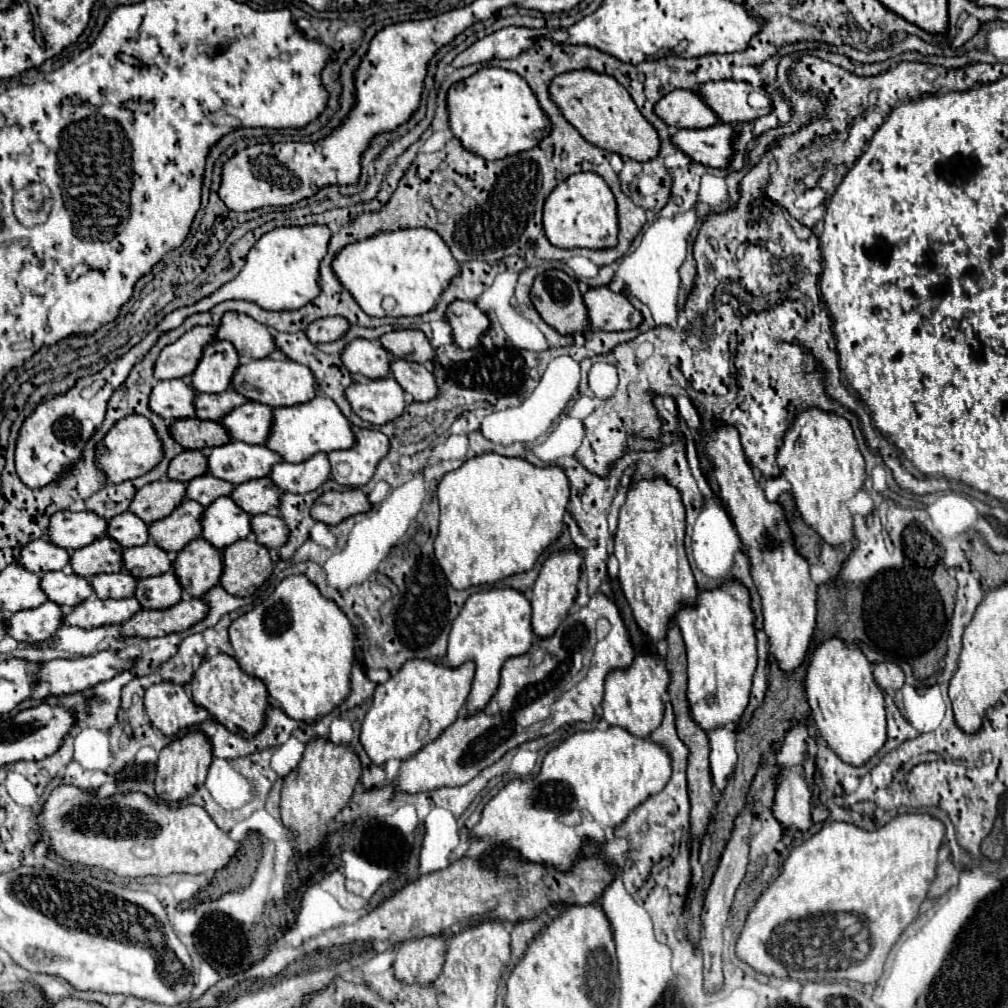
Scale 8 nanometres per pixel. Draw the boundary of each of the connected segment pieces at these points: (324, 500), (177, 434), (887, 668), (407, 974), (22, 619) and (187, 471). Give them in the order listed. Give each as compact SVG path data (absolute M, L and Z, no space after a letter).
M360 489L326 491L314 501L314 505L310 507L310 515L312 519L322 521L326 525L338 525L346 517L364 513L368 509L370 509L370 503Z
M196 417L178 419L170 427L170 435L184 449L210 449L228 443L228 433L216 421L200 421Z
M882 661L874 665L874 679L884 691L896 691L904 685L904 671L892 661Z
M424 935L422 939L408 939L398 947L398 955L394 961L394 973L404 983L430 983L442 971L442 963L446 961L446 939L442 935Z
M46 601L36 609L16 611L6 619L6 633L16 641L36 643L46 641L58 627L62 627L60 605Z
M182 451L182 455L176 455L170 461L168 467L168 477L172 481L182 481L188 483L190 479L204 475L208 471L206 467L206 455L204 453L196 453L196 451Z

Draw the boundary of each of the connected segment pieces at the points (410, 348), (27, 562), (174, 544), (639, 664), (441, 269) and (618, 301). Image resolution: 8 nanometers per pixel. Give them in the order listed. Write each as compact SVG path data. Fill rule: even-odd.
M404 329L404 331L390 331L380 337L382 347L406 361L426 363L434 359L434 347L426 339L426 335L418 329Z
M44 539L30 541L22 547L22 555L18 559L20 567L26 567L30 573L44 573L44 571L62 571L62 567L70 561L70 553L56 545L50 545Z
M184 499L166 519L158 519L148 525L150 539L162 547L166 553L178 553L186 543L196 539L202 533L200 515L204 507L192 499Z
M636 651L634 661L624 669L612 669L606 677L606 693L602 701L602 717L608 725L618 725L634 733L636 737L648 737L664 717L662 695L670 685L670 671L666 671L666 659L658 653Z
M426 227L382 231L370 239L354 241L334 257L332 271L350 291L360 309L370 317L422 315L434 309L436 299L448 287L450 279L460 273L458 261L452 257L442 237ZM384 297L392 297L396 301L392 311L382 309Z
M608 287L588 289L584 293L584 303L592 329L624 331L642 323L642 315L630 305L630 301Z

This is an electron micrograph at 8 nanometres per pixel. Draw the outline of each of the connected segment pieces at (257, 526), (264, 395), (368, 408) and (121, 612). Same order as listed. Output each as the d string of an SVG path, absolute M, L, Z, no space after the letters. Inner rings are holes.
M262 513L262 515L252 515L250 523L252 523L252 533L260 545L264 545L268 549L272 549L272 547L278 549L286 543L288 527L280 517Z
M254 359L250 363L240 365L232 375L232 389L244 395L248 401L264 403L268 407L284 407L306 403L316 395L316 381L308 367L296 361L274 361L274 359Z
M370 379L366 383L356 381L350 387L346 387L346 399L352 405L352 411L372 423L372 425L384 425L404 411L404 389L392 379Z
M90 597L76 605L70 613L64 615L64 625L76 625L82 629L92 629L92 627L102 627L102 625L112 625L112 623L124 623L130 619L136 611L140 611L140 603L130 597L130 599L98 599Z

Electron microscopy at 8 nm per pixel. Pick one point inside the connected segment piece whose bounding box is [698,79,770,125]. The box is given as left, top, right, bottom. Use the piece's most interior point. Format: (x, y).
(728, 99)

